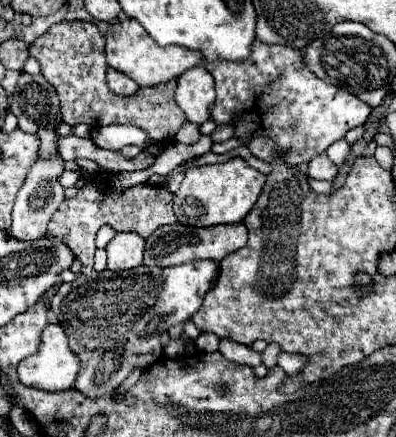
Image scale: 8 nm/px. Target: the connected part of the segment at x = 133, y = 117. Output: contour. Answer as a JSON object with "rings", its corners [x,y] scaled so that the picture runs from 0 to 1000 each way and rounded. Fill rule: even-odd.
{"rings":[[[212,46],[146,50],[76,101],[76,128],[101,142],[111,178],[152,220],[157,275],[177,288],[220,284],[240,293],[333,284],[366,300],[386,323],[439,325],[442,304],[470,284],[470,265],[439,229],[444,183],[384,201],[354,201],[338,220],[293,220],[268,197],[265,103],[268,89],[247,73],[242,55]]]}

